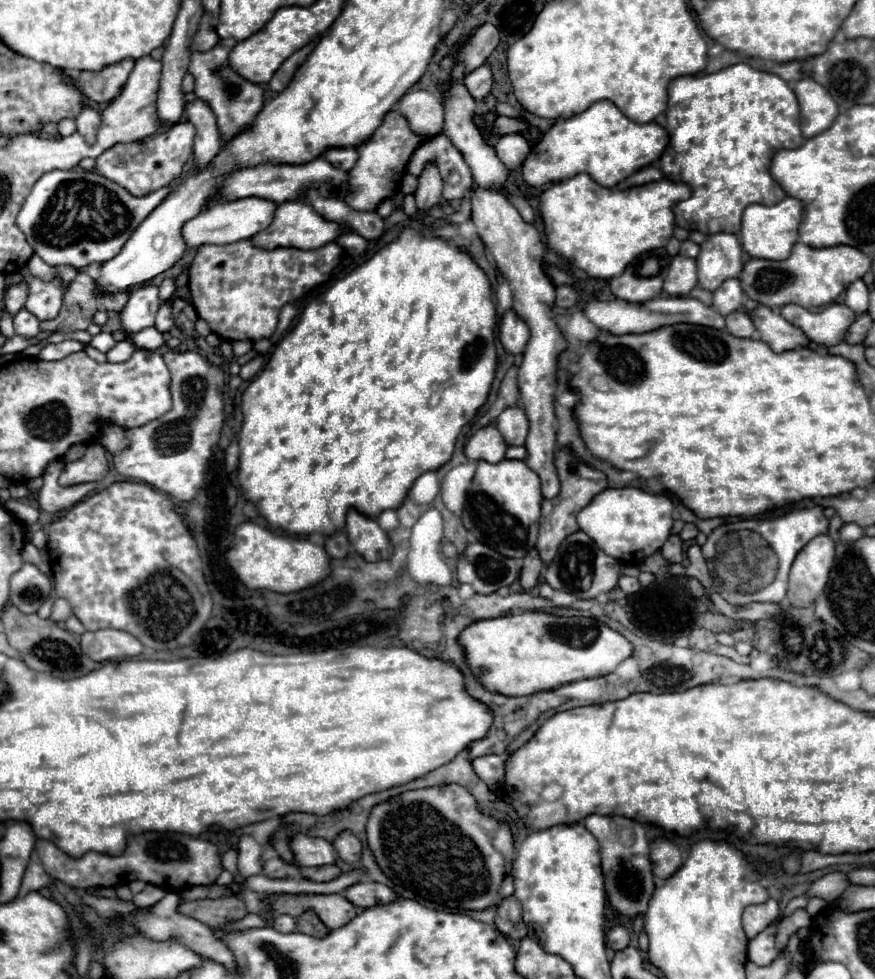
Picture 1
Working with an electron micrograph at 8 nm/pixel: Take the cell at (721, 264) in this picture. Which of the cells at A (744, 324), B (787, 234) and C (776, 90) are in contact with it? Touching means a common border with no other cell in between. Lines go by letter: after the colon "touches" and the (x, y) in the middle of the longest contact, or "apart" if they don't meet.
A: apart
B: touches (740, 243)
C: touches (722, 231)

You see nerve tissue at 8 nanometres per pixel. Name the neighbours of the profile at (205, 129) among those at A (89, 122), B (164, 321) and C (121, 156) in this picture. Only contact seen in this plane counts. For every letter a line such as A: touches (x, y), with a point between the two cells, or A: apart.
A: apart
B: apart
C: touches (193, 137)

